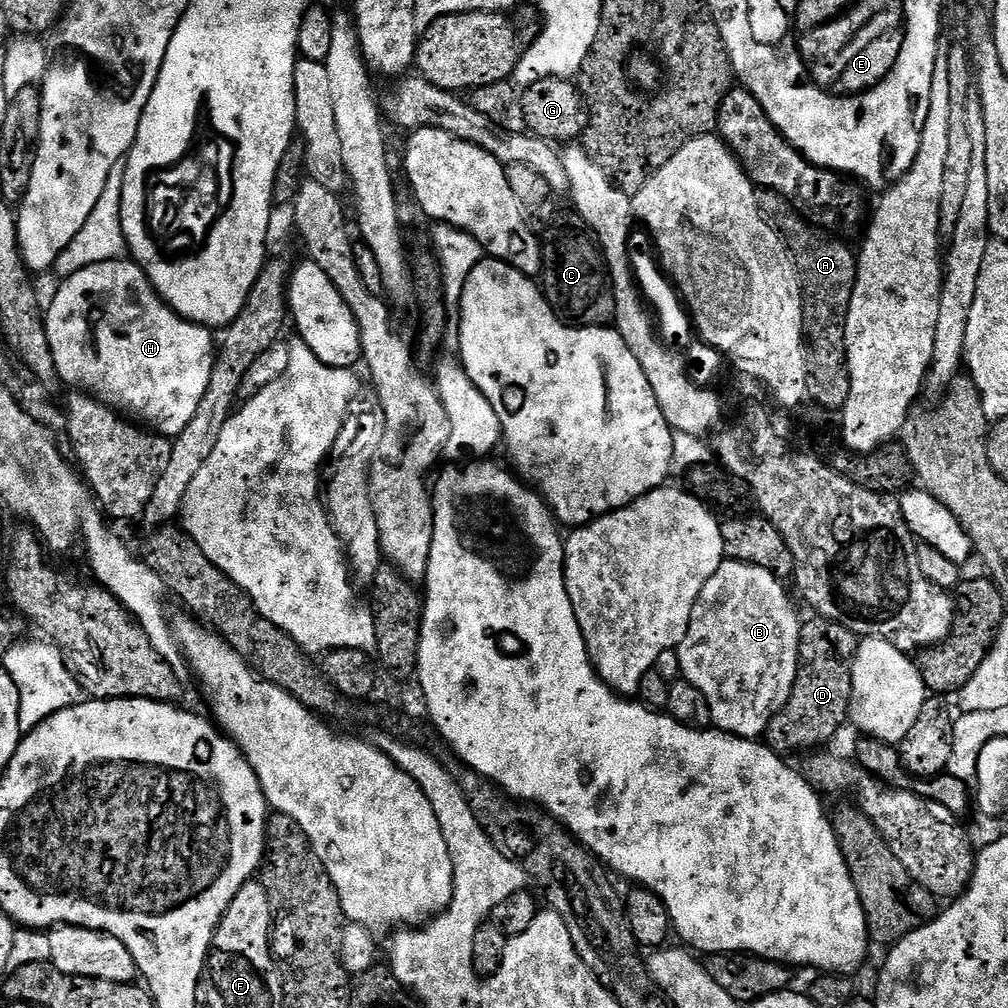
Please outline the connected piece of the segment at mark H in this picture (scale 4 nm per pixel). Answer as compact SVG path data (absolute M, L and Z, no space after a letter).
M128 258L102 262L94 266L86 266L78 270L72 276L63 281L64 284L56 292L56 297L52 300L52 305L46 308L46 315L43 317L44 329L48 335L48 345L54 358L56 375L61 381L73 384L73 389L79 390L111 408L117 414L123 414L141 425L147 426L151 431L169 438L175 438L186 430L190 418L194 418L194 413L198 410L198 402L202 402L202 394L206 394L206 386L210 386L210 370L214 359L213 333L201 324L190 322L186 318L178 315L173 308L162 299L155 290L152 283L148 281L148 275L141 270L140 265Z

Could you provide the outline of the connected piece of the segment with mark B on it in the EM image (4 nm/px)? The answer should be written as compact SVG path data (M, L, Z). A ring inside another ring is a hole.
M725 559L724 564L708 579L706 586L702 586L702 594L698 594L698 602L690 614L690 626L686 630L686 638L682 638L679 648L675 649L680 663L681 677L691 682L698 690L702 690L702 694L710 706L712 724L719 731L728 732L732 736L742 736L746 740L754 740L763 737L767 733L772 719L788 705L788 699L794 690L794 682L800 669L800 625L802 616L796 613L796 608L792 605L787 590L780 584L783 584L781 577L774 575L771 568L759 568L753 564L743 564L740 560Z

